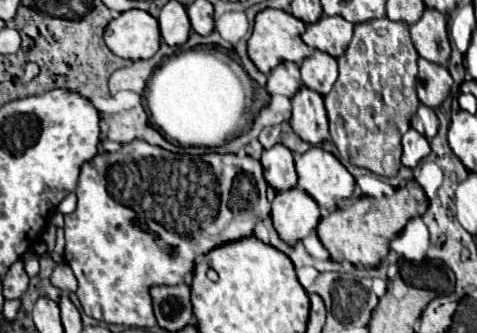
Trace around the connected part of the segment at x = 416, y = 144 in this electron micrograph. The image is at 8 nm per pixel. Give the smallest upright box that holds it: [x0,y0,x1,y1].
[401,129,431,167]

